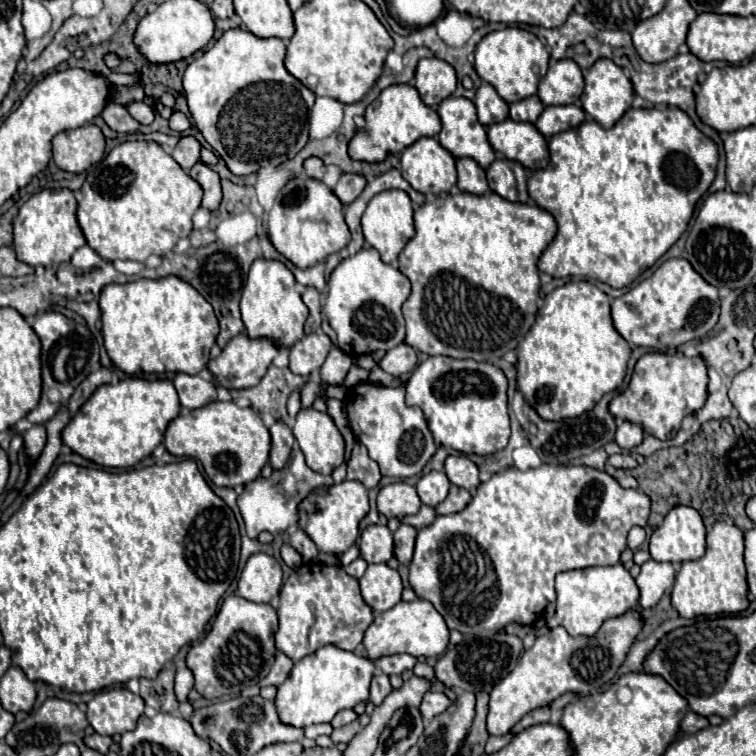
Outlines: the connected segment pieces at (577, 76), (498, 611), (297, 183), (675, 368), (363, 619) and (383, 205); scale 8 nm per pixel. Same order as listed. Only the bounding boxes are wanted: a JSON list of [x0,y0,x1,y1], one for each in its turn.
[[538,60,584,106],[409,464,650,636],[268,172,352,268],[608,352,708,440],[276,564,372,662],[362,190,414,262]]

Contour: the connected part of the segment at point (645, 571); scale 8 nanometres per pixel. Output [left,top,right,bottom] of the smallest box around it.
[636,560,676,608]

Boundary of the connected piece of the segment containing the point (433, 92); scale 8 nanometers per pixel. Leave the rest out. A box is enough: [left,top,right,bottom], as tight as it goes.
[416,58,456,108]

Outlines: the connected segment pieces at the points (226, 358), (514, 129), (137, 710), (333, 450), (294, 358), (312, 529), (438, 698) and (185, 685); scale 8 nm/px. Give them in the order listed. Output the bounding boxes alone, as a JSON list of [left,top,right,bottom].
[[208,334,280,388],[486,118,550,172],[86,688,144,736],[292,408,344,474],[290,332,332,376],[298,480,368,556],[420,690,450,720],[174,656,194,702]]

